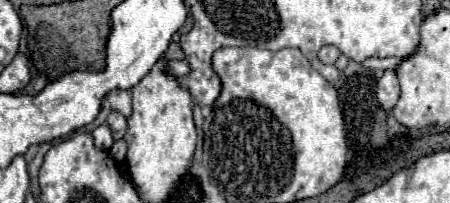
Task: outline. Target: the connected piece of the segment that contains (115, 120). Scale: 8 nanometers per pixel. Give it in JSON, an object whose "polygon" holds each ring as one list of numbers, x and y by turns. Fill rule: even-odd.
{"polygon":[[110,112,110,116,108,116,108,126,110,126,110,130,112,130,114,140,124,138,124,134,126,134,126,118,120,116,120,112]]}

